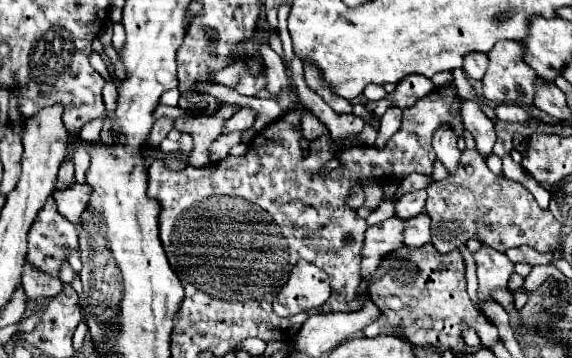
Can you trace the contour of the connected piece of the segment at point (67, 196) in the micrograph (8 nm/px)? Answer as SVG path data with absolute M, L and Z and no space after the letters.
M73 184L67 190L53 192L53 198L55 198L61 214L65 214L65 218L69 218L69 222L79 226L81 214L87 206L87 200L89 200L89 194L91 194L91 190L87 184Z

